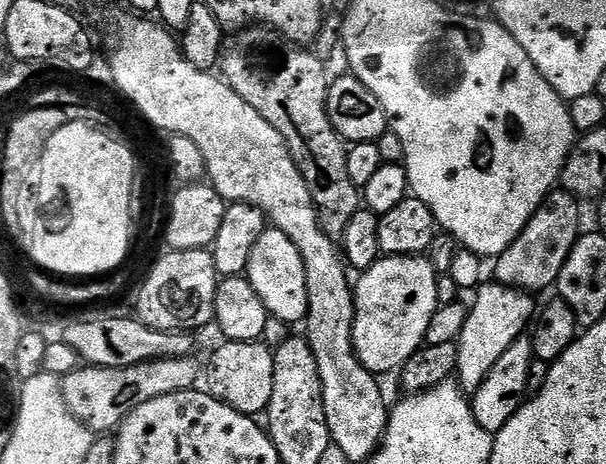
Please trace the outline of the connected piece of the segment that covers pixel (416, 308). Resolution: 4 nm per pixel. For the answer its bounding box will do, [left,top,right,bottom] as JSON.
[354,256,440,376]

